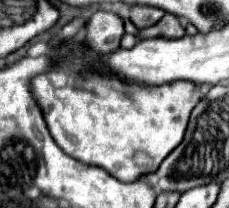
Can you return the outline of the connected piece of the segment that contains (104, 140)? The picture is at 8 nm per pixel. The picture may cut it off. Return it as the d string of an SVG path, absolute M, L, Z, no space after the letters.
M82 34L72 40L64 40L50 50L52 68L30 80L30 90L34 100L44 112L44 120L54 142L72 158L82 160L84 164L100 166L110 172L120 182L136 182L144 174L156 172L160 162L180 144L184 138L184 128L188 126L188 116L196 106L192 100L194 84L192 82L172 82L162 84L160 88L144 88L144 84L124 84L116 76L108 76L104 68L104 54L92 52L84 44Z

